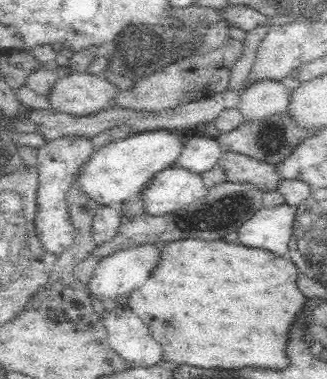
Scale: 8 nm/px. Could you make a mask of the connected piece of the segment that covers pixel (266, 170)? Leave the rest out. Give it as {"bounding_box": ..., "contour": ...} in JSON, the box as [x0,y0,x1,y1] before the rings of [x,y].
{"bounding_box":[201,149,282,192],"contour":[[[225,149],[220,156],[218,165],[201,175],[208,189],[224,182],[250,183],[264,192],[276,189],[282,180],[276,165]]]}

